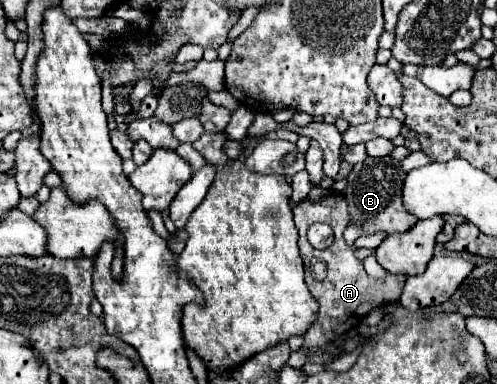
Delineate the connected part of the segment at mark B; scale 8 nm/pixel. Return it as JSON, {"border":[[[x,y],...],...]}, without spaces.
{"border":[[[390,156],[366,158],[364,162],[354,164],[350,174],[346,176],[348,184],[342,194],[348,200],[350,224],[360,224],[362,236],[370,236],[374,232],[384,232],[386,236],[400,234],[400,232],[408,232],[418,222],[416,216],[404,212],[404,206],[402,206],[404,178],[406,178],[406,172],[402,170],[400,162],[392,160]]]}

